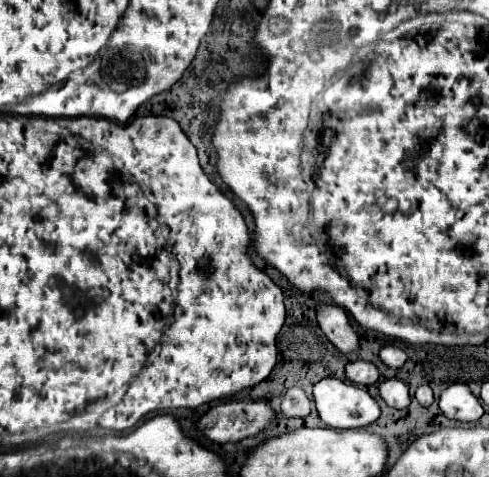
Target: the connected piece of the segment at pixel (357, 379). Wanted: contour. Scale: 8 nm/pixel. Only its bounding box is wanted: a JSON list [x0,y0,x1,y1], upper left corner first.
[347,359,379,387]

